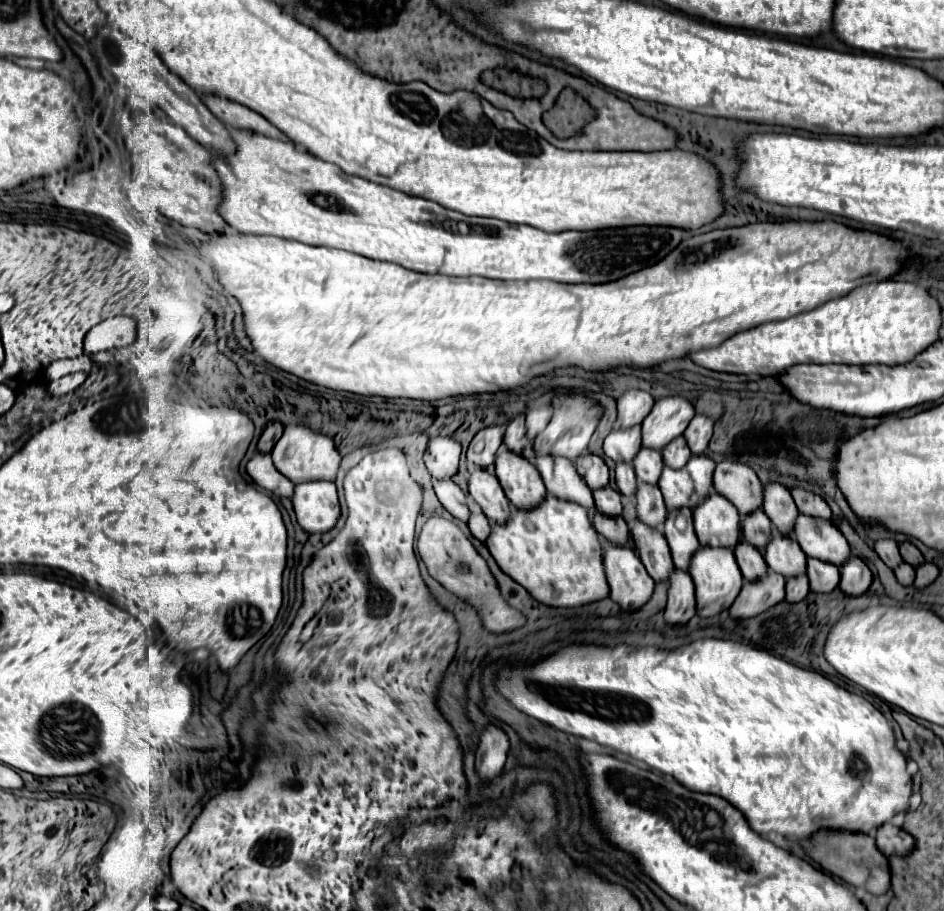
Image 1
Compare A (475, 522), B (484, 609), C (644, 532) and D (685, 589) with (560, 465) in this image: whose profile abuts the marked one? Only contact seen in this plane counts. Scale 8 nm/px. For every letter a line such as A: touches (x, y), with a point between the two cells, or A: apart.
A: apart
B: apart
C: apart
D: apart

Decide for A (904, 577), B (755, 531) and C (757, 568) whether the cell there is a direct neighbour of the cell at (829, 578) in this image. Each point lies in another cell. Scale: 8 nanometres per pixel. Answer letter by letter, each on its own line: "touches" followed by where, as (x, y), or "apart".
A: apart
B: apart
C: apart

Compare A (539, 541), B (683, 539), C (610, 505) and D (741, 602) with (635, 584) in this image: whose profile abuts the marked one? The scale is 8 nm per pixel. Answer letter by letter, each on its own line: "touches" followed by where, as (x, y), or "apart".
A: touches (604, 570)
B: apart
C: apart
D: apart

